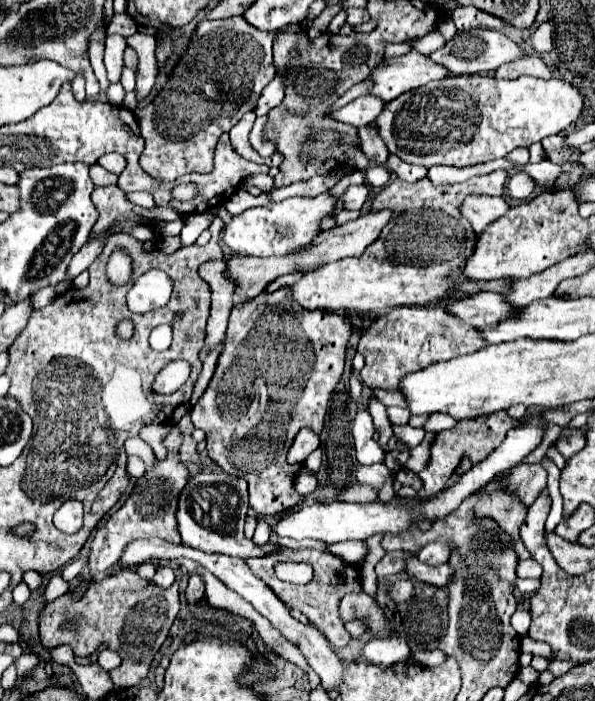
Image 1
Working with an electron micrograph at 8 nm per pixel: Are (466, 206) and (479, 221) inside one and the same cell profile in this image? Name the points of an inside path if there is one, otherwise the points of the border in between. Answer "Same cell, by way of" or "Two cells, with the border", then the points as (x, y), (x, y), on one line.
Same cell, by way of (476, 218)

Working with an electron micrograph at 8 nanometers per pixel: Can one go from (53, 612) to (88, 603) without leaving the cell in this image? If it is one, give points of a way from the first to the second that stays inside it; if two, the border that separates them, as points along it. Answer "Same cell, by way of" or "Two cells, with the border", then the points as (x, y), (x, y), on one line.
Same cell, by way of (70, 615)

